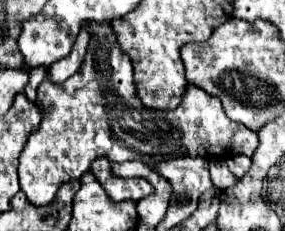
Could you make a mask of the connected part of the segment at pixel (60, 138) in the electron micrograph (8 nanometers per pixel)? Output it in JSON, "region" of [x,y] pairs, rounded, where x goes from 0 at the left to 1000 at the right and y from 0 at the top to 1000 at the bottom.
{"region":[[[305,95],[305,139],[319,173],[277,329],[235,338],[221,364],[151,346],[130,381],[130,459],[151,511],[67,675],[67,805],[116,892],[172,883],[214,797],[277,779],[340,684],[551,710],[628,675],[768,693],[775,649],[782,693],[895,658],[902,571],[804,519],[768,424],[691,372],[649,381],[642,433],[607,485],[509,468],[474,398],[460,260],[425,216],[389,95]]]}

